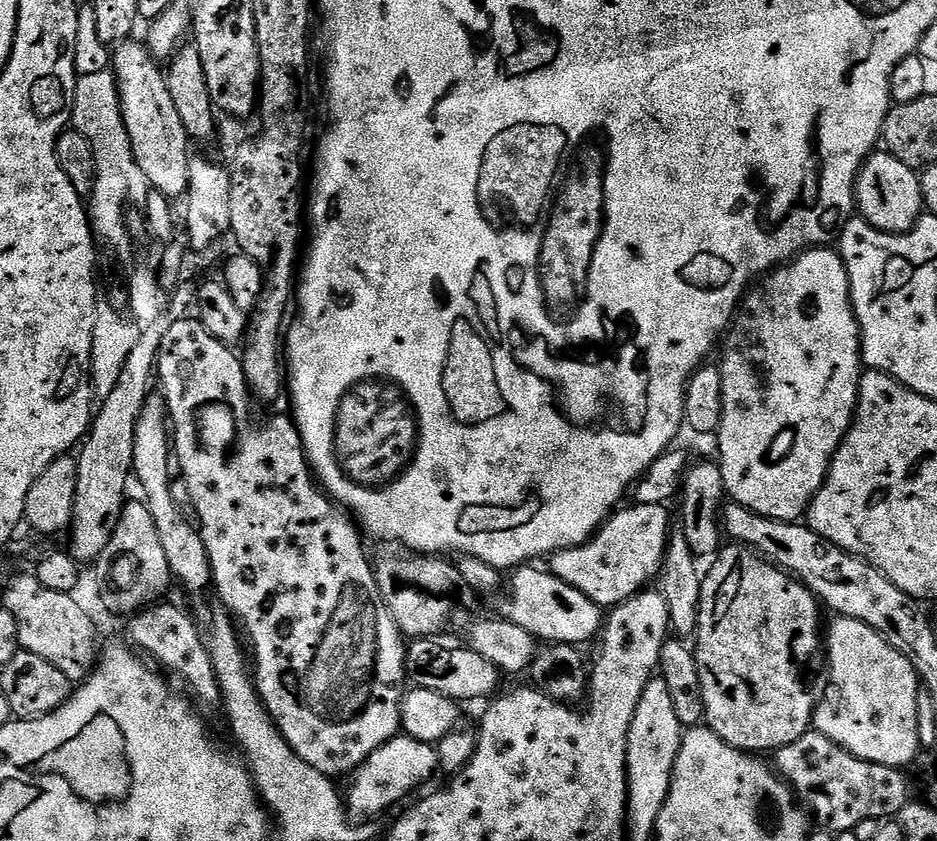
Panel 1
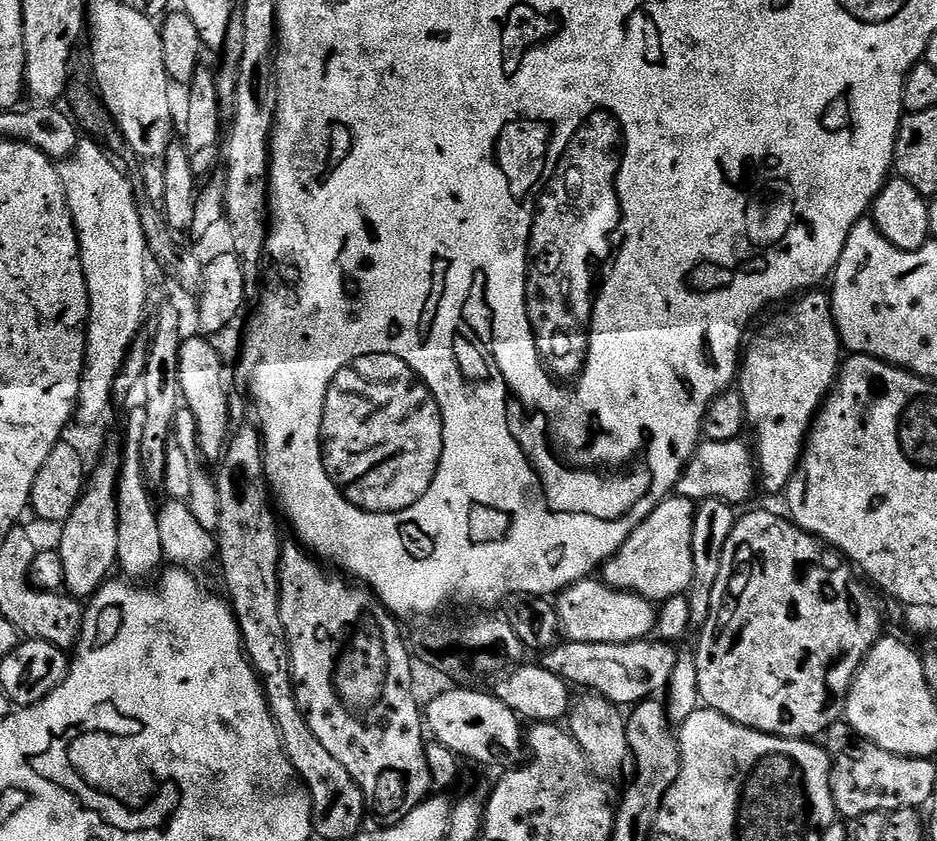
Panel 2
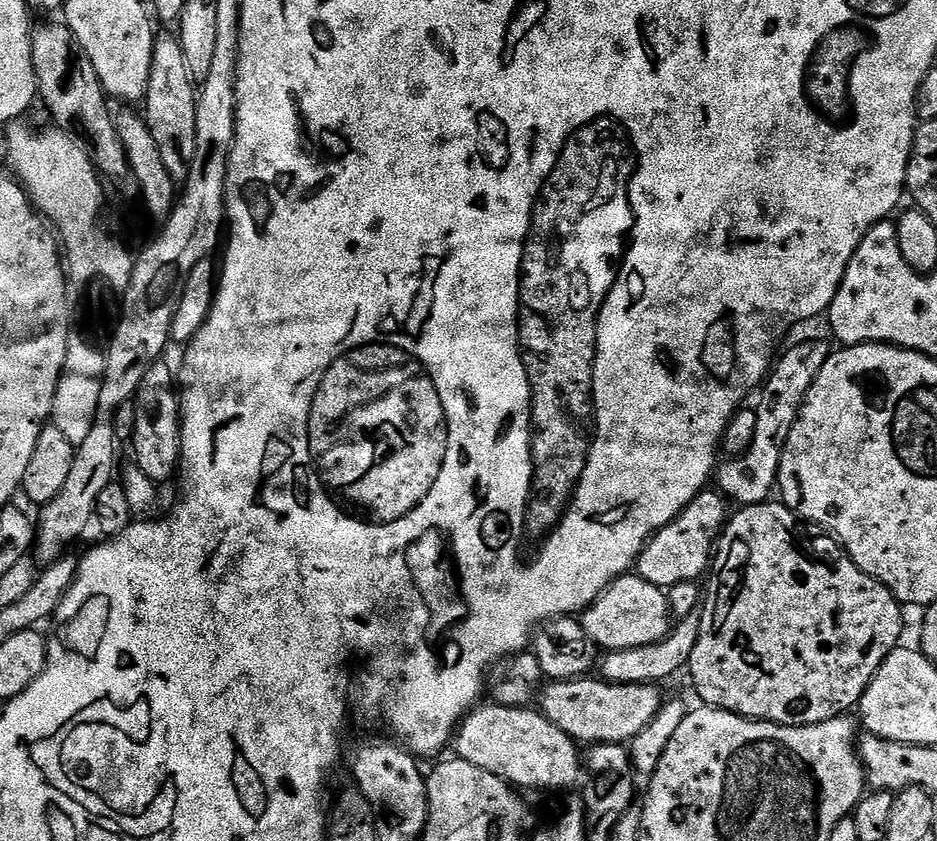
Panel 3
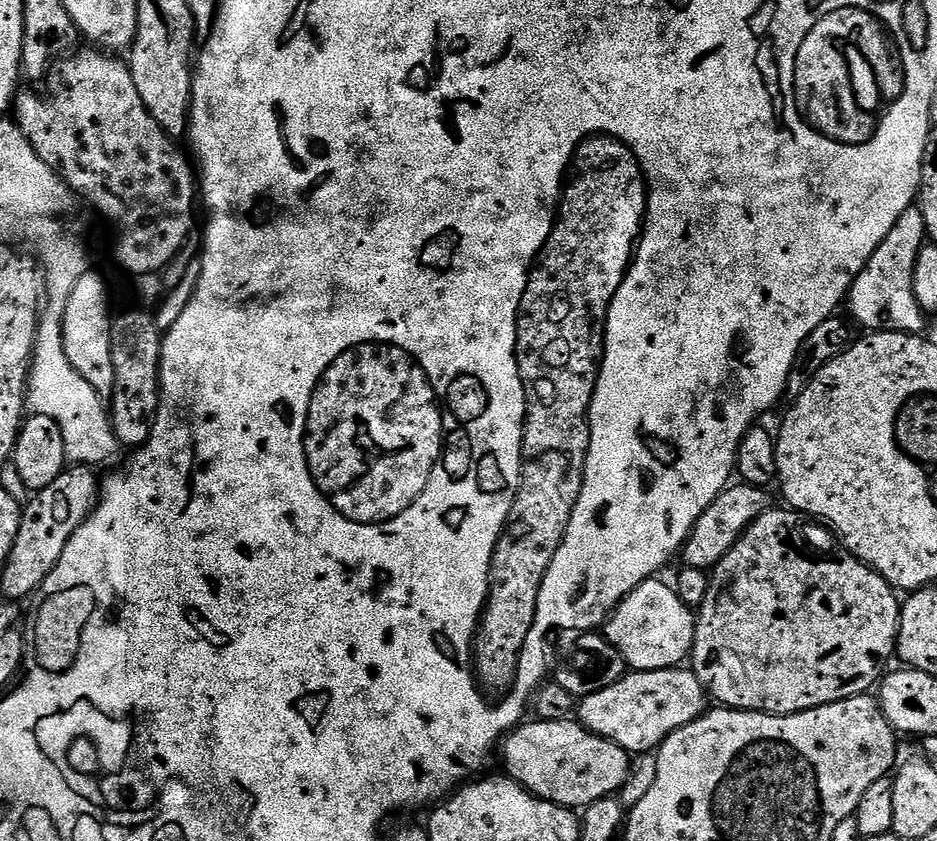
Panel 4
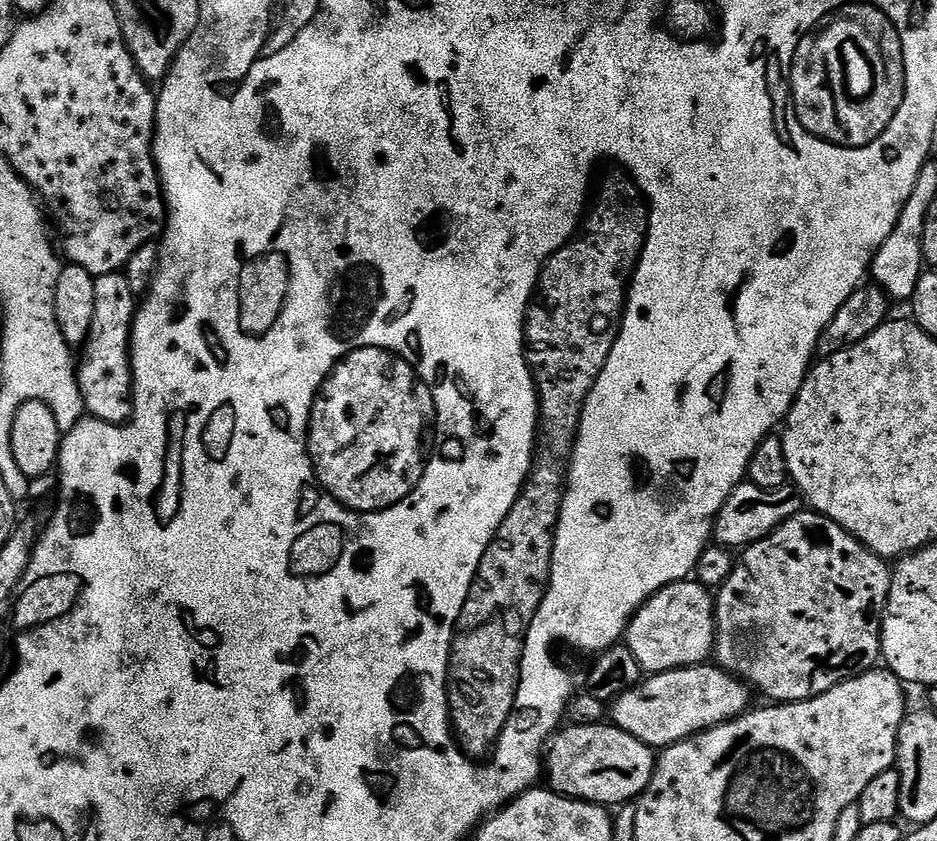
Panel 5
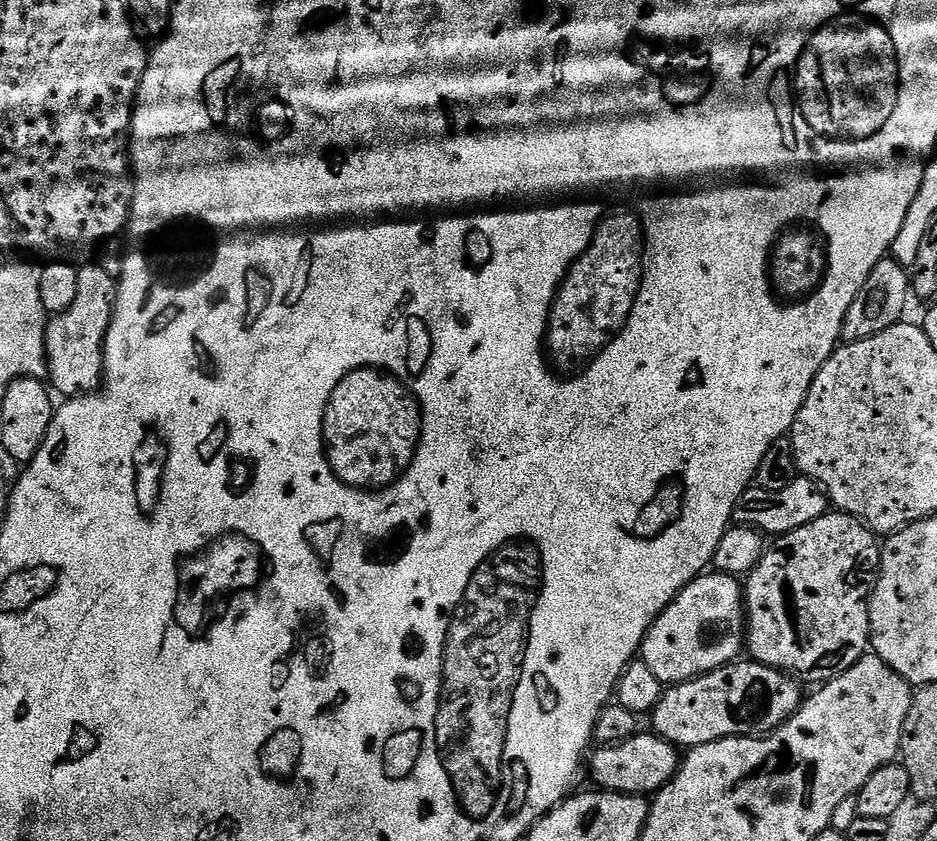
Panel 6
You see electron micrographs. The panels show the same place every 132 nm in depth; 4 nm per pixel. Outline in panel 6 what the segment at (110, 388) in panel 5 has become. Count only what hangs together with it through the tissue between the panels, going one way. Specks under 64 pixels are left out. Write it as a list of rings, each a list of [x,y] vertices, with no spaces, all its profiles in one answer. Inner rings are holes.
[[[103,263],[88,264],[78,271],[78,294],[66,310],[55,313],[46,326],[46,362],[48,363],[47,383],[53,393],[64,398],[91,396],[101,387],[104,378],[104,339],[110,330],[112,315],[116,309],[116,286],[118,280],[113,273],[104,269]]]

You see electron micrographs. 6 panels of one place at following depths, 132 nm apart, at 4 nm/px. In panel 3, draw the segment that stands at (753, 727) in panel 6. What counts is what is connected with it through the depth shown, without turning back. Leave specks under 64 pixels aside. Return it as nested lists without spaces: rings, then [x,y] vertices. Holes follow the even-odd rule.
[[[603,678],[592,679],[548,682],[538,696],[538,708],[544,717],[581,745],[627,745],[644,727],[649,726],[661,708],[661,689],[657,685],[609,684]]]

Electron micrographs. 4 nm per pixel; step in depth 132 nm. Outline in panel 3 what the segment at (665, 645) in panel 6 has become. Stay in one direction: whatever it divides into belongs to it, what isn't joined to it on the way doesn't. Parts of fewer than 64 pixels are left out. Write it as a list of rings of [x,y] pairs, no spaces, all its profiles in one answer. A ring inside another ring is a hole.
[[[625,574],[613,580],[605,592],[590,607],[584,609],[582,623],[588,637],[596,643],[597,649],[617,652],[627,648],[650,646],[658,642],[663,636],[668,635],[674,621],[668,614],[668,597],[665,589],[650,586],[650,582],[646,582],[635,574]]]

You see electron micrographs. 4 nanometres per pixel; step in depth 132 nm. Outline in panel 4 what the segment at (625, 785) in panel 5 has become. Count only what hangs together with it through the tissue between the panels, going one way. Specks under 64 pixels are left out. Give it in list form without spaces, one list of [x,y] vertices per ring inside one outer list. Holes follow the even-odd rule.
[[[536,718],[533,719],[533,721],[533,724],[524,722],[513,728],[511,732],[507,733],[507,735],[503,737],[502,743],[499,745],[498,756],[500,752],[501,758],[504,759],[505,769],[503,768],[503,771],[507,773],[511,779],[515,780],[517,784],[521,784],[526,791],[533,792],[533,794],[535,794],[538,798],[549,800],[551,804],[557,804],[563,808],[571,808],[573,810],[583,810],[594,802],[598,802],[599,800],[607,800],[615,797],[617,793],[619,793],[625,782],[627,782],[627,778],[631,773],[632,768],[630,753],[628,753],[625,748],[620,748],[614,742],[610,742],[606,738],[602,738],[598,734],[594,734],[589,728],[585,728],[583,724],[572,718],[567,720],[541,720]]]

